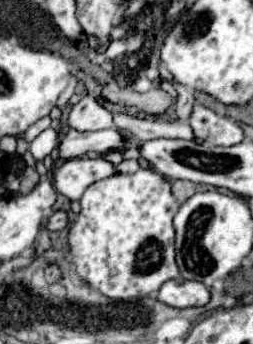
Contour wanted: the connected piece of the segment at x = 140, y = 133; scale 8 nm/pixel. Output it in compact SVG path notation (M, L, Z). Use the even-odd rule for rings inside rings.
M115 114L115 126L127 134L131 134L135 140L145 142L145 140L157 140L157 138L181 138L181 140L193 140L193 130L187 122L175 120L145 120L137 118L131 114Z

